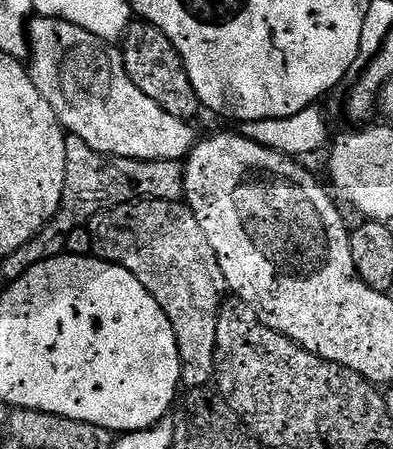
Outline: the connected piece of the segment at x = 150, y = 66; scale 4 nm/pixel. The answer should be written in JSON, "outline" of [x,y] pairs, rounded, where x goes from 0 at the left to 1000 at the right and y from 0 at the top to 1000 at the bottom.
{"outline":[[[364,42],[338,45],[310,85],[310,116],[321,158],[331,176],[341,176],[341,194],[351,194],[361,212],[382,212],[382,220],[392,220],[392,229],[402,229],[412,247],[433,247],[433,256],[466,269],[496,272],[496,261],[514,252],[514,236],[494,203],[494,185],[483,185],[483,167],[443,96],[422,87],[422,78],[402,69],[402,60]]]}

